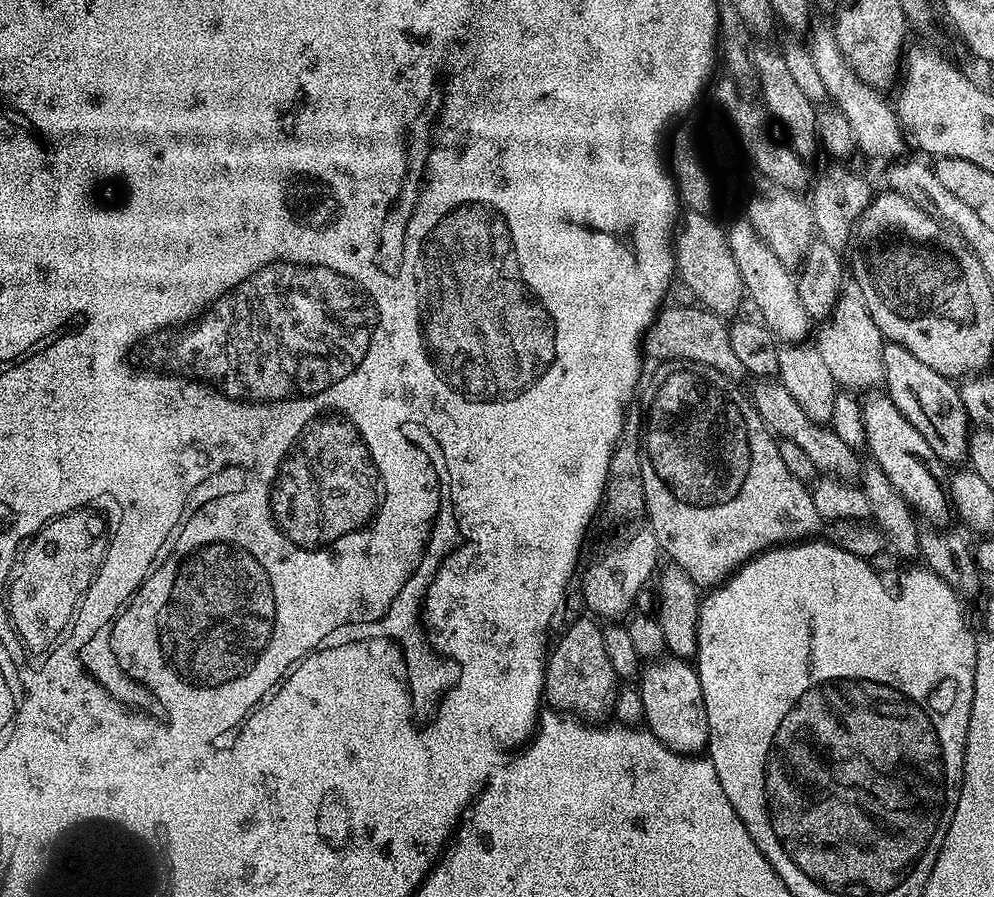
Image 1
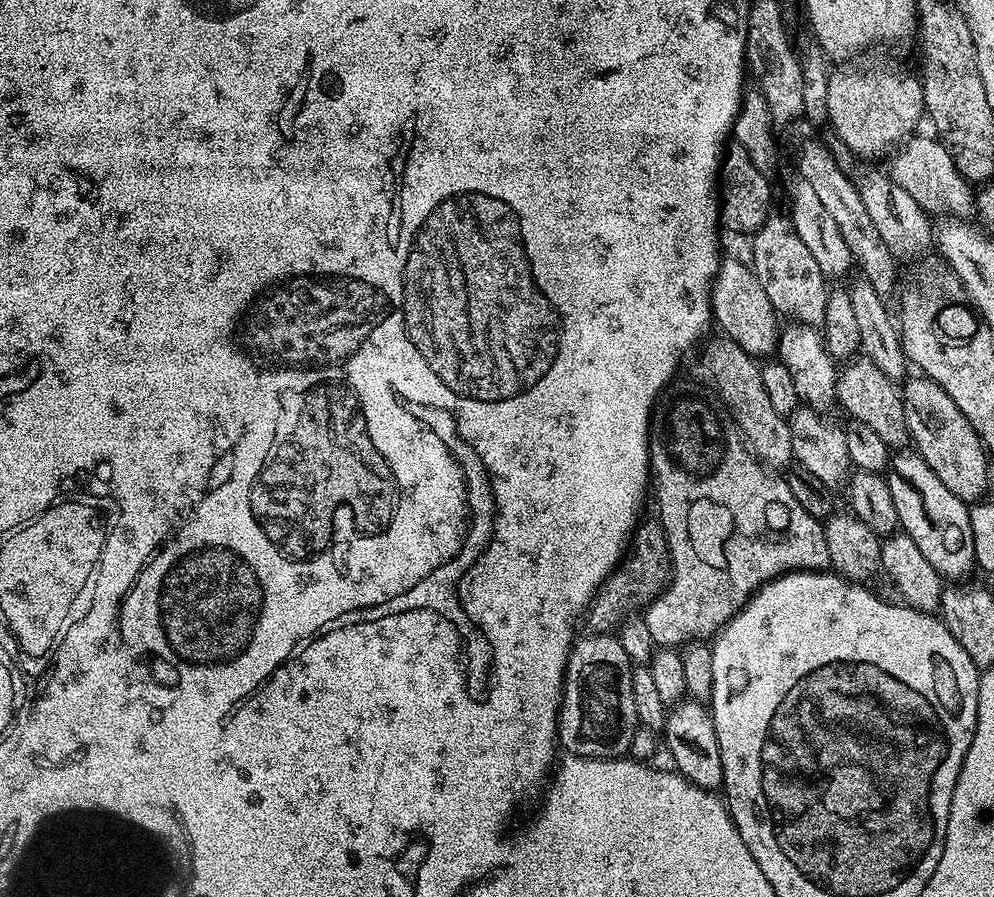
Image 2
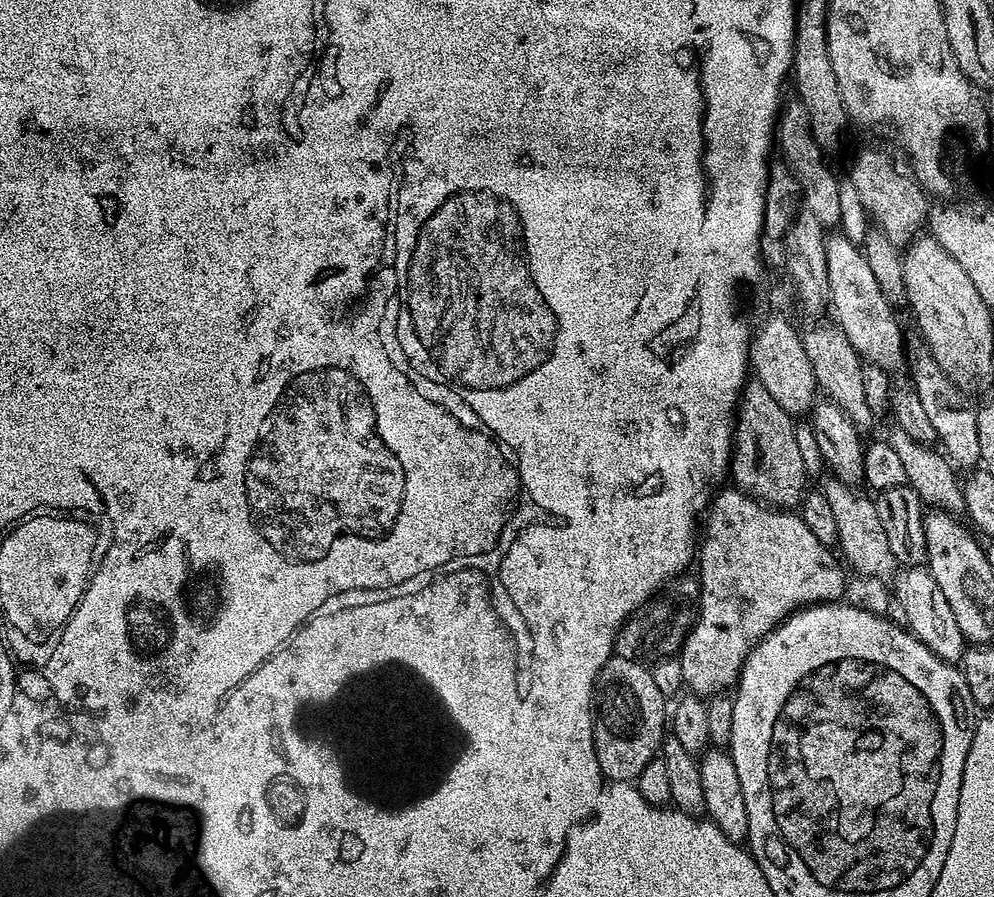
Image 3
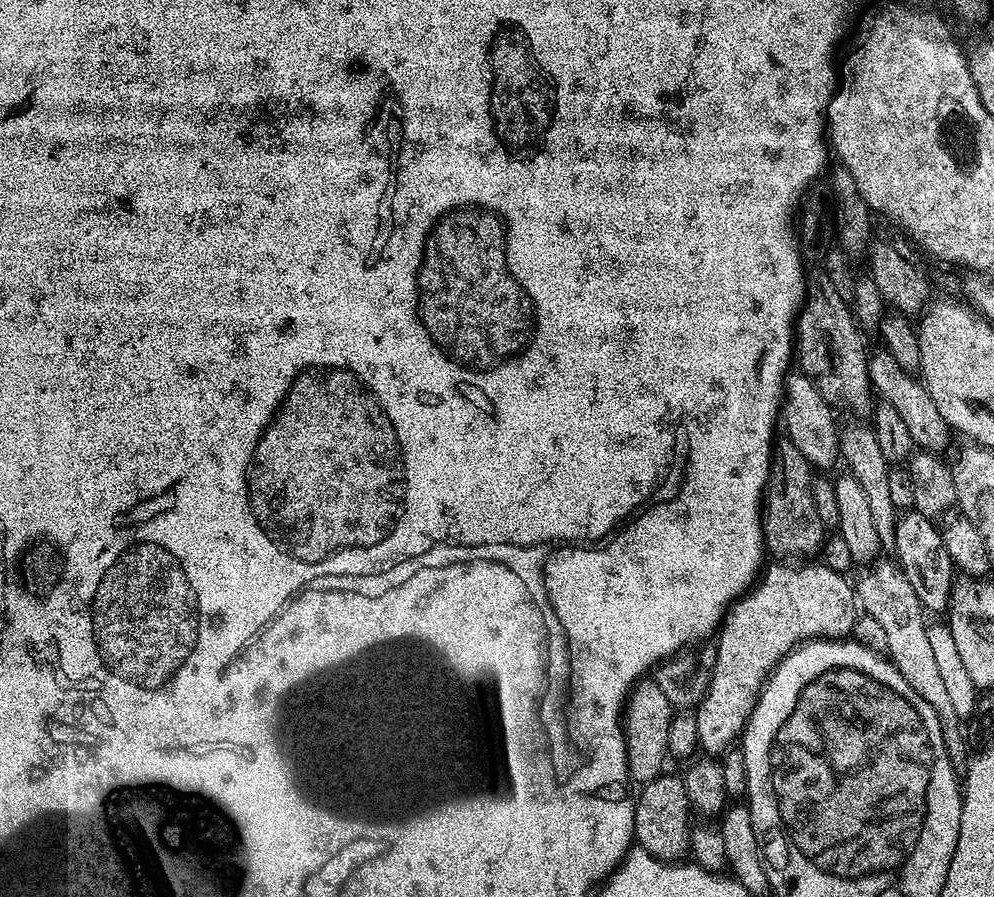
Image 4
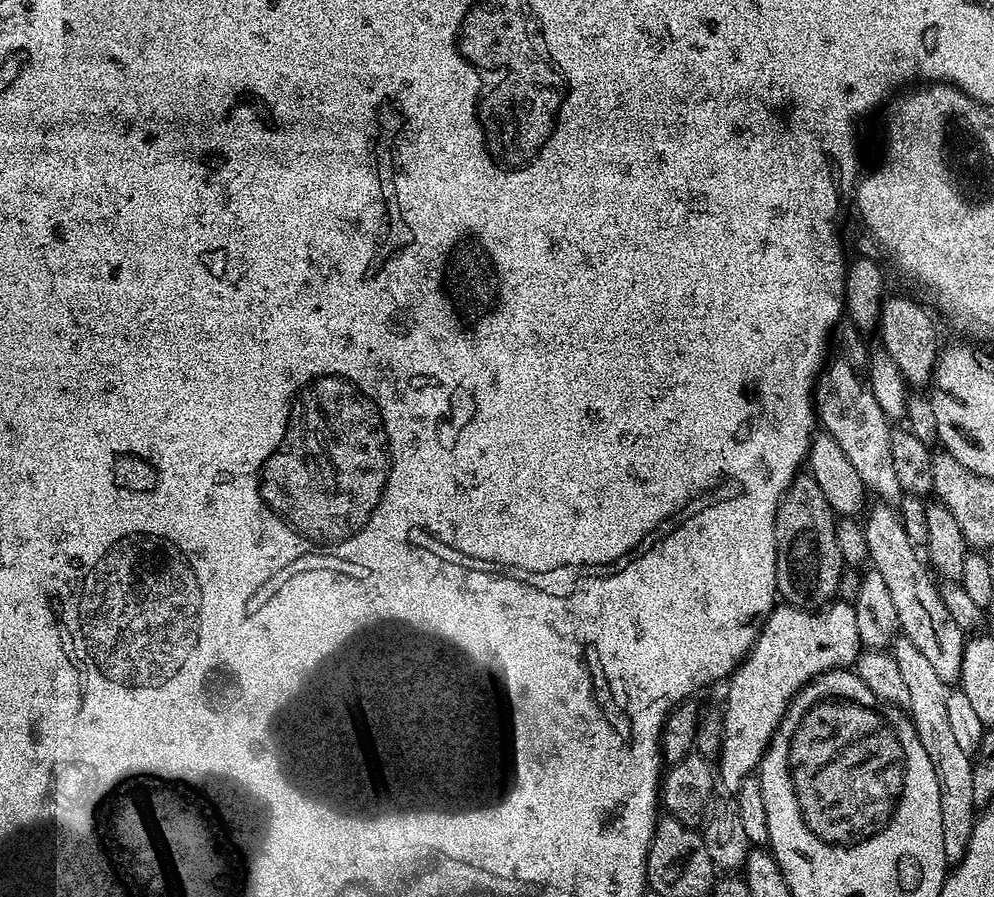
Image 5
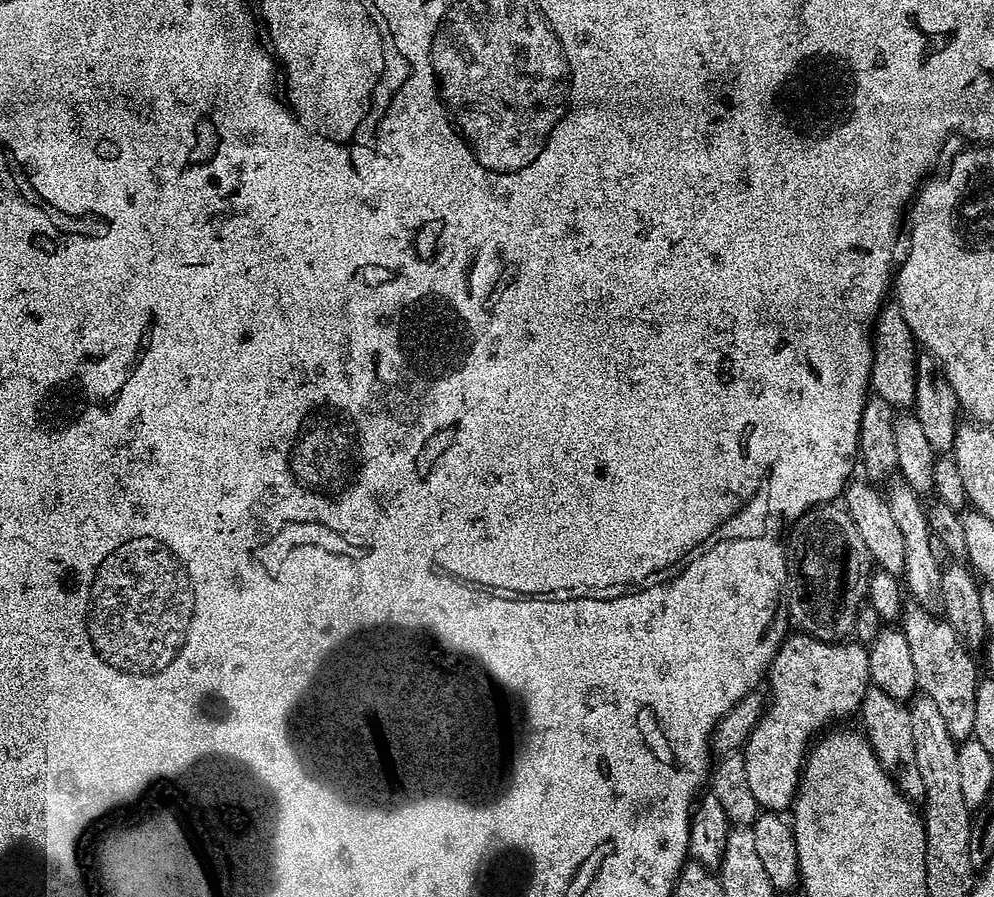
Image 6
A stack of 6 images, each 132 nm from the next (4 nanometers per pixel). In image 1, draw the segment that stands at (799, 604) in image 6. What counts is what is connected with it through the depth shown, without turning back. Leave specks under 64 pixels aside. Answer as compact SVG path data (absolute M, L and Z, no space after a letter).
M703 306L696 308L668 308L661 307L652 321L642 341L645 353L653 356L653 361L666 360L693 360L699 364L710 366L729 378L743 377L745 370L742 363L738 362L733 347L730 346L728 334L729 325L717 313L708 311Z

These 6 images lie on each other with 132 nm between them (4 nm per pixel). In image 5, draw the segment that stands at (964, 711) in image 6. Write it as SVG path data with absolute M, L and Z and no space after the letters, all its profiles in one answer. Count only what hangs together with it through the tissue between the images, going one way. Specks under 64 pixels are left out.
M876 502L871 508L872 505L862 520L865 540L868 543L868 560L871 567L876 568L878 574L882 574L887 588L890 589L897 625L902 634L910 642L914 642L918 650L922 650L922 654L930 662L938 678L942 678L945 686L955 685L962 670L966 633L954 622L950 611L943 604L937 581L921 553L920 556L916 553L919 552L917 545L908 537L905 521L897 509L883 502Z

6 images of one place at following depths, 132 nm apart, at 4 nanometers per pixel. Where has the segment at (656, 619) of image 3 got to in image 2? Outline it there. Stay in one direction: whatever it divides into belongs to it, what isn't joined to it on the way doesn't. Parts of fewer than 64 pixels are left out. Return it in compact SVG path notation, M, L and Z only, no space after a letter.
M644 518L636 525L630 560L631 556L632 565L629 568L621 567L619 570L613 571L612 575L601 585L600 591L597 592L591 604L588 605L582 617L582 624L583 627L584 624L588 627L585 629L589 633L604 634L621 623L620 596L655 598L663 594L664 589L672 581L672 555L668 549L668 539L664 537L664 528L655 519Z

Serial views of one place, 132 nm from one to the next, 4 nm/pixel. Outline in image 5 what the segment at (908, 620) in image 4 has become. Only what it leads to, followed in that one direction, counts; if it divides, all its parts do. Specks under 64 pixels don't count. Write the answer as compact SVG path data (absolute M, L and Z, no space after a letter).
M900 634L897 635L890 651L892 657L898 662L898 670L902 670L902 678L910 694L906 711L912 717L912 724L918 730L918 736L922 738L922 746L926 746L926 754L930 754L934 770L938 774L938 794L942 794L942 846L946 846L948 861L958 862L964 857L978 815L974 802L973 757L966 750L960 749L954 739L946 715L946 698L949 689L931 668L922 650L918 650L914 642L910 642L907 637Z

